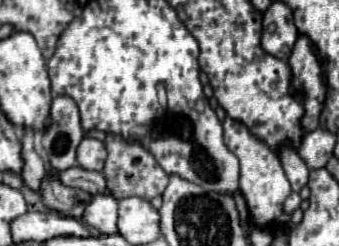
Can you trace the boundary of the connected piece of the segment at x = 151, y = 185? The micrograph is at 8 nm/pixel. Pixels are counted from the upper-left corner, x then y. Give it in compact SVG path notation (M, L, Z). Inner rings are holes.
M108 134L104 144L108 150L108 158L106 158L102 176L106 178L106 186L114 198L122 200L122 198L136 196L140 200L152 200L154 196L160 196L164 192L164 188L168 184L168 174L158 166L154 156L150 152L146 152L138 142L128 144L120 136Z

